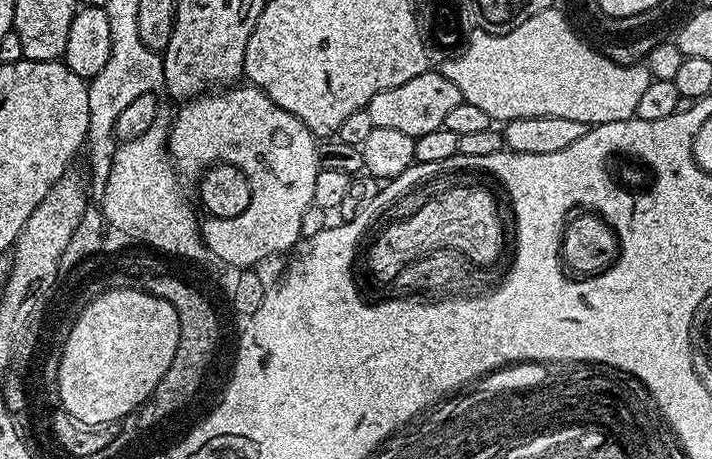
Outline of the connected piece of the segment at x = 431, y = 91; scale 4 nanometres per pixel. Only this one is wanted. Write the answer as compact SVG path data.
M429 70L418 74L418 78L410 78L410 82L402 82L402 86L374 94L366 110L374 128L399 130L401 134L418 137L442 128L450 110L461 103L458 86L454 86L454 82L450 82L450 78L443 76L439 70Z

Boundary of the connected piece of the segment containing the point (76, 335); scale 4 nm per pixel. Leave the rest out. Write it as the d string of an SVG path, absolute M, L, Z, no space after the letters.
M139 287L133 288L110 288L100 297L93 298L85 309L78 314L77 320L70 330L69 336L63 344L63 352L61 354L61 365L58 366L58 401L59 407L63 411L68 412L74 418L79 418L82 422L100 423L114 422L115 420L123 421L124 416L128 416L137 411L148 401L148 395L158 386L158 382L162 382L162 374L166 374L166 370L170 370L170 362L174 362L174 350L178 350L178 334L180 327L178 326L178 314L174 310L174 306L170 306L170 302L159 300L158 297L150 295L148 292L140 291Z

